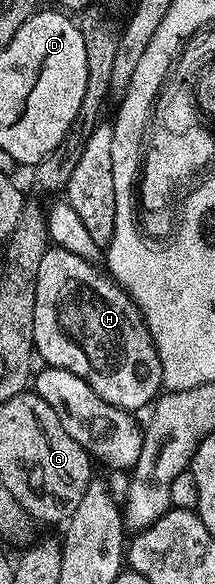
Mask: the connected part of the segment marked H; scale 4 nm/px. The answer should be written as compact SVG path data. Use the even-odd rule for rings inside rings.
M51 246L46 250L43 254L43 262L39 262L39 278L35 282L35 330L33 331L33 347L36 355L42 356L48 367L71 370L71 374L83 378L83 382L87 382L91 386L91 390L95 390L95 394L99 394L99 398L103 398L111 406L124 408L126 412L133 414L136 413L136 408L141 408L144 404L146 406L152 405L162 391L163 385L161 382L159 354L155 350L155 342L151 338L148 326L145 324L145 315L137 309L137 303L134 302L129 293L112 276L106 274L102 269L101 273L97 267L98 265L94 261L85 260L84 257L75 254L71 250L63 250L56 246Z

